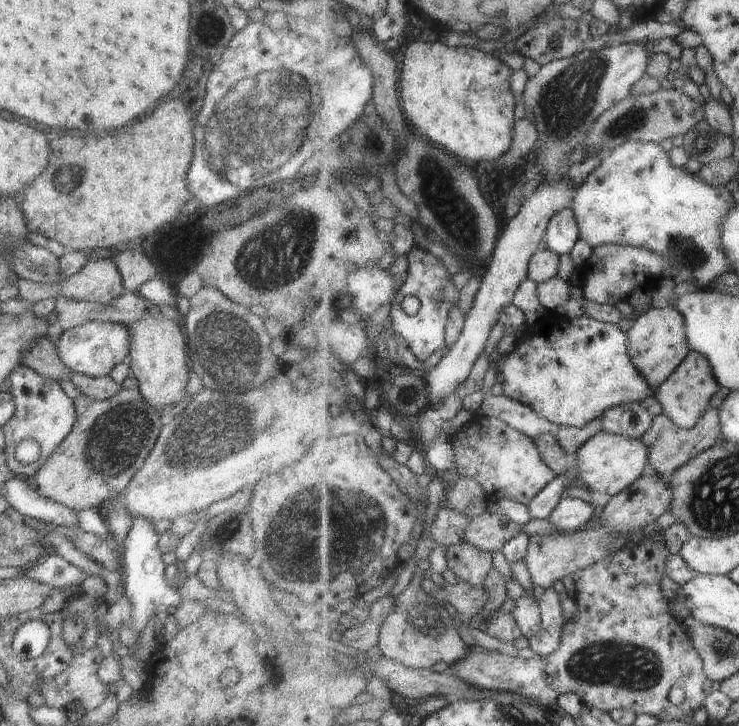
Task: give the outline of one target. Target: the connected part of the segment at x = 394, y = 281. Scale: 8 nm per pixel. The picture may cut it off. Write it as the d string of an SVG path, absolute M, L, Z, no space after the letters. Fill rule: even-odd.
M379 266L362 267L349 276L349 291L362 317L374 315L384 304L394 304L401 296L402 288L407 280L394 276L390 269ZM364 300L370 300L368 304Z

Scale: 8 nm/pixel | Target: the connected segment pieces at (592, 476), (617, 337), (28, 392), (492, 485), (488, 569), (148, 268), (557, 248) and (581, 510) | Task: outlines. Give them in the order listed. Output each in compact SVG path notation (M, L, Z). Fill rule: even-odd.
M608 431L591 438L578 454L583 470L582 479L592 490L609 493L612 497L625 491L651 470L650 449L642 439Z
M582 315L577 318L562 316L550 320L550 326L558 326L562 332L552 330L552 334L536 334L532 344L517 344L512 352L504 353L497 362L499 369L505 377L502 394L523 402L535 408L540 414L547 416L550 420L560 423L562 426L585 427L593 420L604 416L611 408L642 403L646 398L657 398L659 388L652 384L643 372L634 364L630 352L630 335L624 332L620 326L607 323L590 315Z
M24 364L18 365L11 372L4 389L12 395L15 404L14 416L11 416L11 419L3 426L5 459L8 468L14 475L27 479L32 478L33 474L45 463L48 456L56 452L57 446L72 430L76 420L74 400L64 393L59 382L40 376ZM29 438L40 444L41 455L33 463L21 463L14 457L16 446Z
M480 413L478 420L474 419L466 430L460 431L452 444L455 468L439 472L446 490L458 479L472 477L484 489L490 509L496 508L502 500L529 505L558 476L542 456L536 439L497 416Z
M470 541L447 547L448 568L464 581L474 586L483 586L494 568L494 556L491 552L480 550Z
M141 250L116 252L112 259L128 292L138 293L144 282L161 278L148 255Z
M574 206L565 208L554 215L547 234L548 248L560 256L570 254L581 239L581 228Z
M563 498L551 516L559 532L571 533L584 528L594 518L594 504L582 498Z

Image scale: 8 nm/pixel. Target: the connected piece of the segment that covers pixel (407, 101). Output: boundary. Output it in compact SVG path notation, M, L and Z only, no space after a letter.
M415 41L408 48L403 62L400 91L406 116L410 122L434 142L474 162L489 162L502 158L514 142L516 119L516 95L513 89L514 70L500 60L498 55L485 47L446 46L435 42Z

